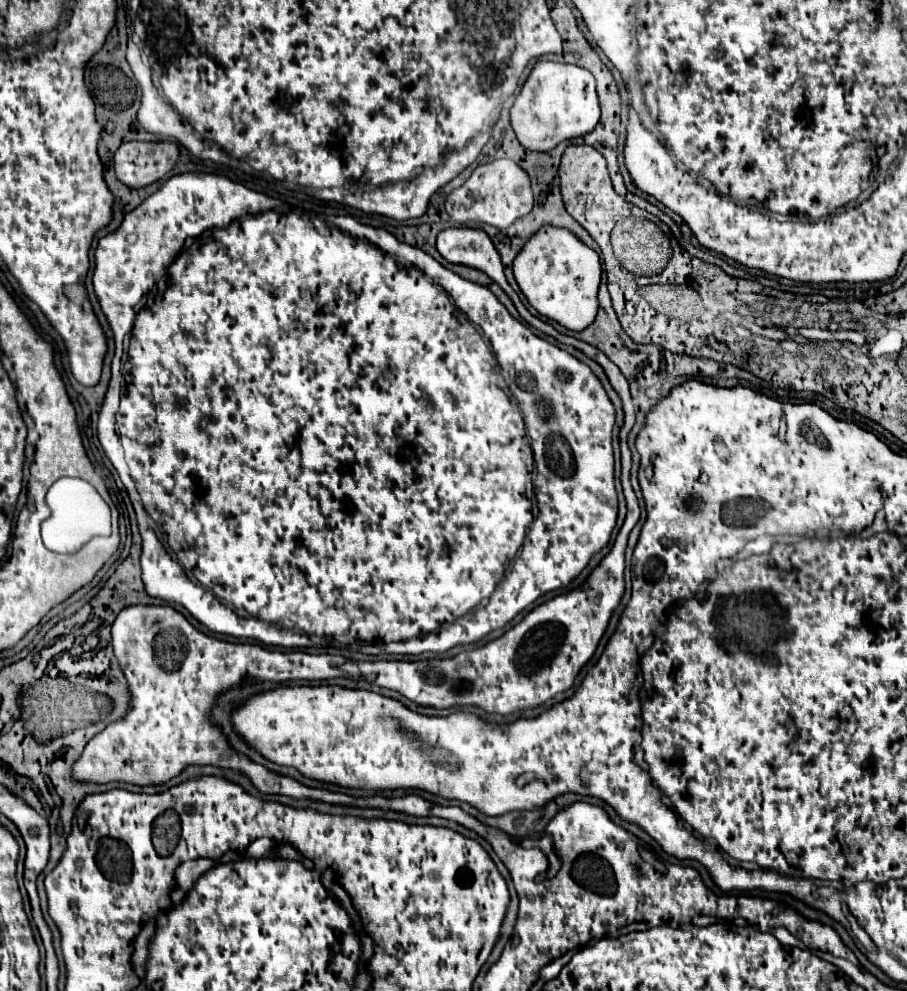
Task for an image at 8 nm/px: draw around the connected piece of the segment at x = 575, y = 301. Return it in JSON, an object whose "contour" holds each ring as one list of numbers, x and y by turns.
{"contour":[[543,227,535,239,527,241,521,255,513,261,515,281,527,301,545,317,557,321,571,331,583,331,593,323,597,313,597,289,601,279,599,255,583,245,571,231,559,227]]}

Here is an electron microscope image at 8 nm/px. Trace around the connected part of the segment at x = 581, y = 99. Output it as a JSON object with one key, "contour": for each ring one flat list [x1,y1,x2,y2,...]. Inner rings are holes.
{"contour":[[539,61,527,77,521,93,511,109,511,125,517,139,527,149,549,151,565,139,587,135,595,129,601,117,597,81,591,71,583,67,565,67,567,63]]}

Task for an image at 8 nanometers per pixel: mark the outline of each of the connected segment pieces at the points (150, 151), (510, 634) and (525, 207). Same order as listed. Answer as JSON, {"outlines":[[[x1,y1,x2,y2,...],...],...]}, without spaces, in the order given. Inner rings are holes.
{"outlines":[[[129,141,115,151,113,169,123,185,139,189,151,185,153,181,163,179,165,173,173,169,177,157,179,157,177,143]],[[445,229,437,235,437,251,449,261,449,263,459,263,467,265,473,269,479,269,487,273,513,301,517,307,519,315,535,329,555,337,560,344,570,345,575,349,581,349,587,357,595,359,607,373,613,389,619,393,625,409,625,423,621,427,619,439,621,439,621,461,623,461,623,473,621,473,621,485,623,493,627,499,627,517,617,533,617,539,613,543,613,549,609,555,599,563,599,567,591,573,587,583,581,587,563,593,539,607,535,607,521,623,517,623,513,629,509,629,503,637,489,641,487,645,475,649,475,651,463,651,453,659,431,659,431,661,388,661,379,658,376,661,358,662,358,667,363,677,369,677,371,683,397,691,405,695,409,701,425,705,425,707,435,707,435,709,449,709,455,705,473,705,483,709,485,713,499,713,499,715,511,715,517,711,527,711,543,705,557,693,567,691,581,667,593,657,597,643,601,641,605,627,621,603,621,597,625,593,625,581,623,581,623,571,625,571,625,549,631,529,639,521,639,503,631,487,631,451,627,447,627,435,635,425,635,405,631,399,629,383,619,371,619,367,605,357,597,347,579,341,575,337,563,335,555,331,549,323,537,319,527,311,527,307,521,303,519,295,511,289,511,285,505,279,503,273,503,263,493,247,491,239,487,237,485,231,481,229]],[[497,159,485,165,479,165,473,175,455,189,447,201,445,209,457,223,489,223,497,229,507,229,517,219,525,217,533,209,533,193,527,175,521,167,509,159]]]}

